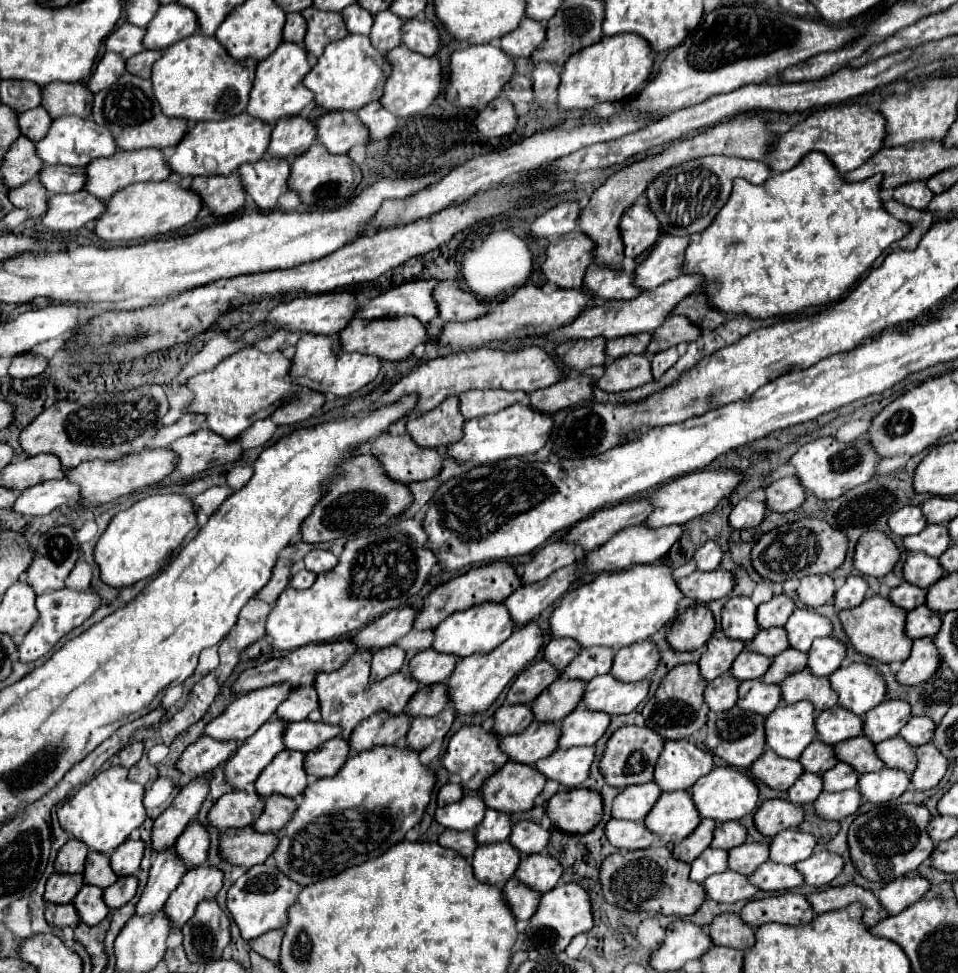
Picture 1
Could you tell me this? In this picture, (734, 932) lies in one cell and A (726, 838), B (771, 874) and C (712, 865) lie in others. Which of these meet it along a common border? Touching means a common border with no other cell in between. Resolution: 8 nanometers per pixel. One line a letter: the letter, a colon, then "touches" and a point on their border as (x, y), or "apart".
A: apart
B: apart
C: apart

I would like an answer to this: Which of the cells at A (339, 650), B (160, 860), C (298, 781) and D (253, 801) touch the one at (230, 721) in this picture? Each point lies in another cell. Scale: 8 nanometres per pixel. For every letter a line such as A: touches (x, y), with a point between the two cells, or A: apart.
A: touches (266, 686)
B: apart
C: apart
D: apart

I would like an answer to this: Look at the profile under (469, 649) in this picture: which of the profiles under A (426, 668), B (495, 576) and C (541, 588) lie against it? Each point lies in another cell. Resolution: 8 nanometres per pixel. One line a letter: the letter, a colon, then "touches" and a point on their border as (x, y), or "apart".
A: touches (444, 653)
B: touches (467, 608)
C: touches (508, 614)

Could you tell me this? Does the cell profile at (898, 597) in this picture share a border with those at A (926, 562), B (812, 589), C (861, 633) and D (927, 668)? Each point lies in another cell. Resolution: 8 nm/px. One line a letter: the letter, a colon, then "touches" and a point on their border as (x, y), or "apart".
A: touches (915, 585)
B: apart
C: touches (895, 604)
D: apart

